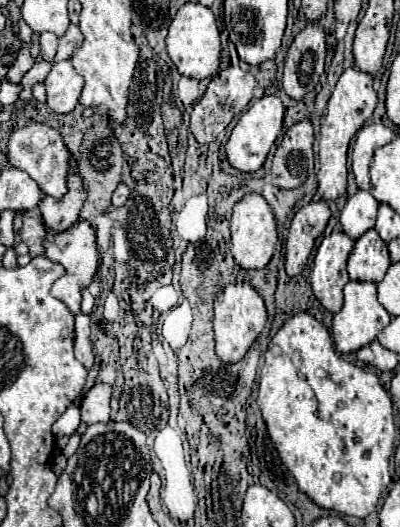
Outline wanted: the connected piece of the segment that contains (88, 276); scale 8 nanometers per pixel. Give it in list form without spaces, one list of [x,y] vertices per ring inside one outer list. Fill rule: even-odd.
[[[80,220],[76,222],[72,228],[68,228],[66,232],[54,232],[54,230],[48,230],[46,228],[46,236],[50,238],[44,238],[42,240],[42,246],[44,246],[44,256],[62,264],[66,268],[66,274],[54,282],[52,286],[52,294],[56,298],[60,298],[62,302],[68,304],[68,308],[72,310],[72,314],[78,314],[80,312],[80,288],[82,286],[88,286],[96,274],[96,268],[98,268],[98,258],[100,258],[100,250],[98,250],[98,242],[96,242],[96,230],[94,226],[88,222],[88,220]]]

